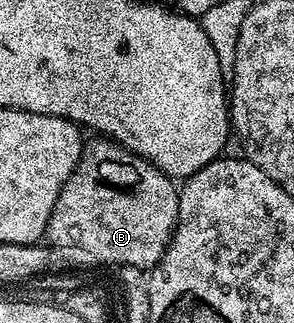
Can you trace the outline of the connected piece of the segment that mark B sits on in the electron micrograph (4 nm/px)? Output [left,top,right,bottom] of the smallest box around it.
[45,136,179,268]

